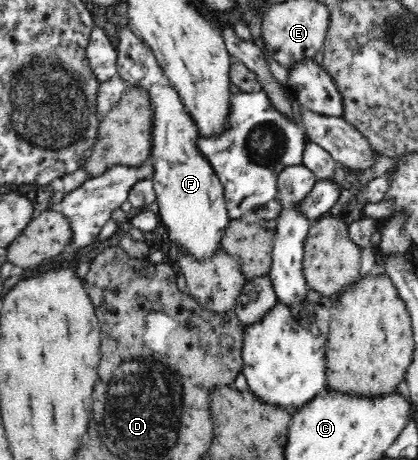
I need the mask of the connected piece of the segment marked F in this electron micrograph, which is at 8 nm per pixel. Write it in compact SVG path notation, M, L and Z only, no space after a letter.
M117 24L115 35L117 75L129 85L146 90L152 111L149 162L153 171L152 186L159 204L158 217L167 225L179 249L185 248L197 258L206 258L221 246L224 229L230 220L223 184L197 144L200 135L195 118L187 112L179 92L163 72L153 50L128 25Z

